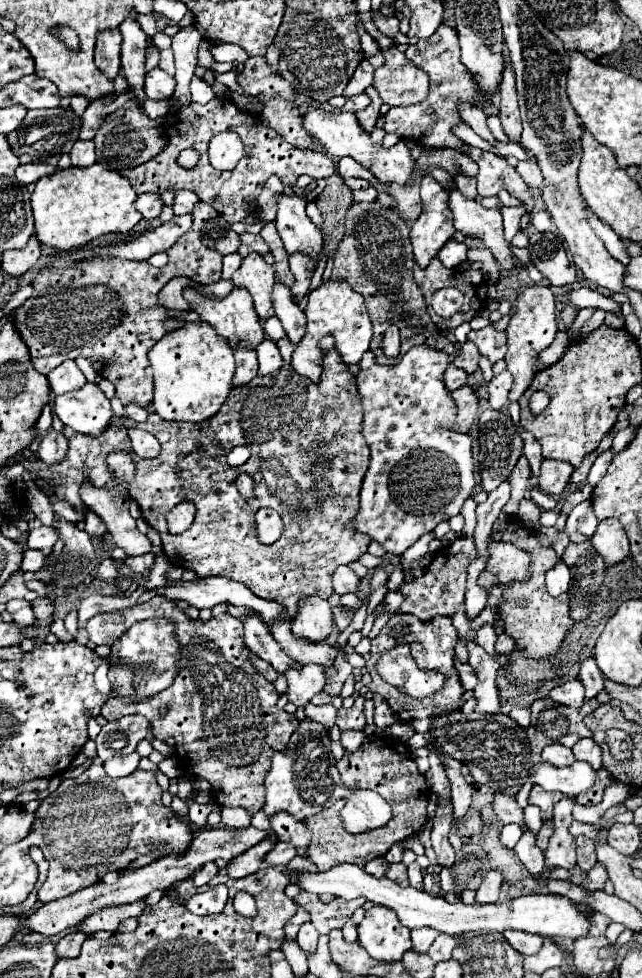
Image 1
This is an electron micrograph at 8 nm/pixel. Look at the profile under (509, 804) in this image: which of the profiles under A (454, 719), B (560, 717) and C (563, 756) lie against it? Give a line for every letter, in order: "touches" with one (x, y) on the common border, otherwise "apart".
A: touches (505, 794)
B: apart
C: apart

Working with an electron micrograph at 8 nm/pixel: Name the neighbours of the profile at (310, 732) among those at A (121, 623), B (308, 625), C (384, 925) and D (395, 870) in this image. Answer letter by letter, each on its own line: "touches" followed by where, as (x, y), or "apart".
A: touches (271, 764)
B: apart
C: apart
D: apart

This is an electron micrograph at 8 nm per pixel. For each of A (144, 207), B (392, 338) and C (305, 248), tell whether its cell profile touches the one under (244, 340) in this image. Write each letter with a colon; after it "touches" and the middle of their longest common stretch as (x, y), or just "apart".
A: apart
B: apart
C: apart

